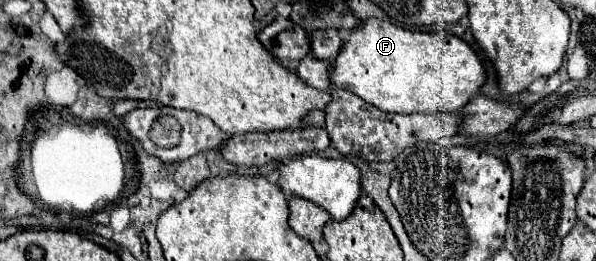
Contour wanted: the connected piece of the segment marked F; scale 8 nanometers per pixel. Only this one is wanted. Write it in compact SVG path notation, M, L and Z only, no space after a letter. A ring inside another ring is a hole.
M383 19L363 21L333 61L331 83L387 113L457 113L485 85L481 57L459 37L401 29Z

